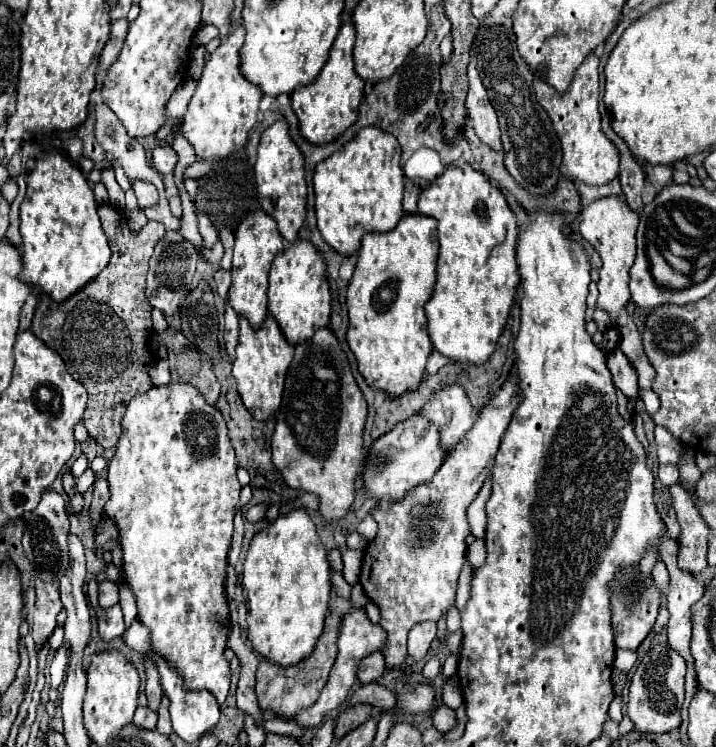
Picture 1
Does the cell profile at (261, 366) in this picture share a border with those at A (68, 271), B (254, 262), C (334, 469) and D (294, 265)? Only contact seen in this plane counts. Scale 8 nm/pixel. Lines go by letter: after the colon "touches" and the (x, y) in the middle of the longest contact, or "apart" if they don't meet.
A: apart
B: touches (250, 324)
C: touches (284, 381)
D: touches (280, 330)

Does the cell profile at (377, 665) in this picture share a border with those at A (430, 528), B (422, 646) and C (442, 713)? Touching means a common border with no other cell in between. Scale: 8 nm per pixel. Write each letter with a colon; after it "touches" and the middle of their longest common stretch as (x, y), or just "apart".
A: touches (384, 660)
B: apart
C: apart

